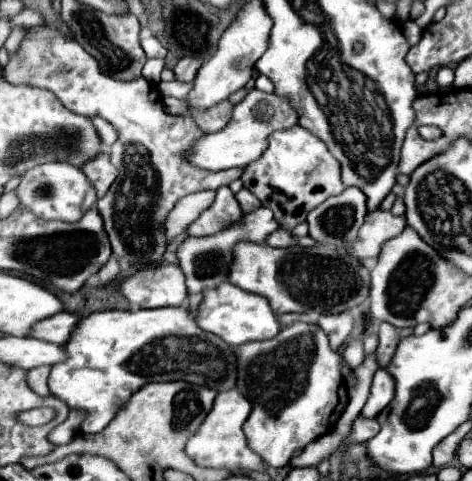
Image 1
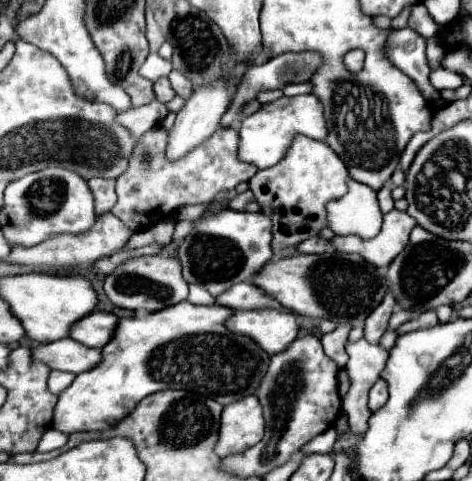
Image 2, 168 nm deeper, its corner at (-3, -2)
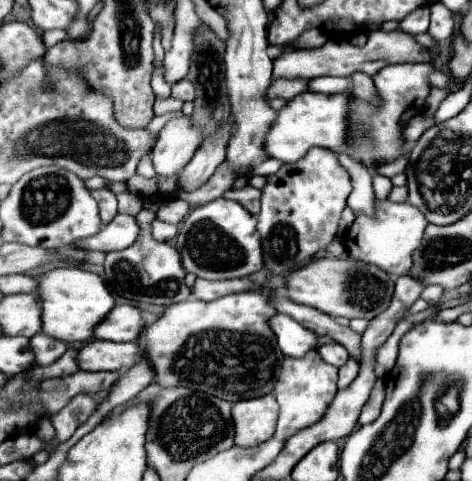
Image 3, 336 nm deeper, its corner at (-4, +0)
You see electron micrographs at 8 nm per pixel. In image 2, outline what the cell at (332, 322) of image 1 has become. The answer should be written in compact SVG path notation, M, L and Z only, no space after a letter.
M338 324L332 332L322 334L322 346L324 346L326 354L328 354L340 368L344 368L346 362L348 362L346 342L348 342L350 330L352 330L350 324Z

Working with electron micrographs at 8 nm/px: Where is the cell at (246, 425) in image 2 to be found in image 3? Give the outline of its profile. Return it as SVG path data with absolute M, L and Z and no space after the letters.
M273 394L235 402L233 404L235 444L247 448L257 446L257 442L267 442L275 434L277 418L279 404Z

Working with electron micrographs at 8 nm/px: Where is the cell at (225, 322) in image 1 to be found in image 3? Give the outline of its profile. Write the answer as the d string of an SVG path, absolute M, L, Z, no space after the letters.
M275 314L269 320L277 340L279 348L285 356L305 356L309 350L315 350L319 344L319 336L305 326L301 326L297 320L293 320L287 314Z

